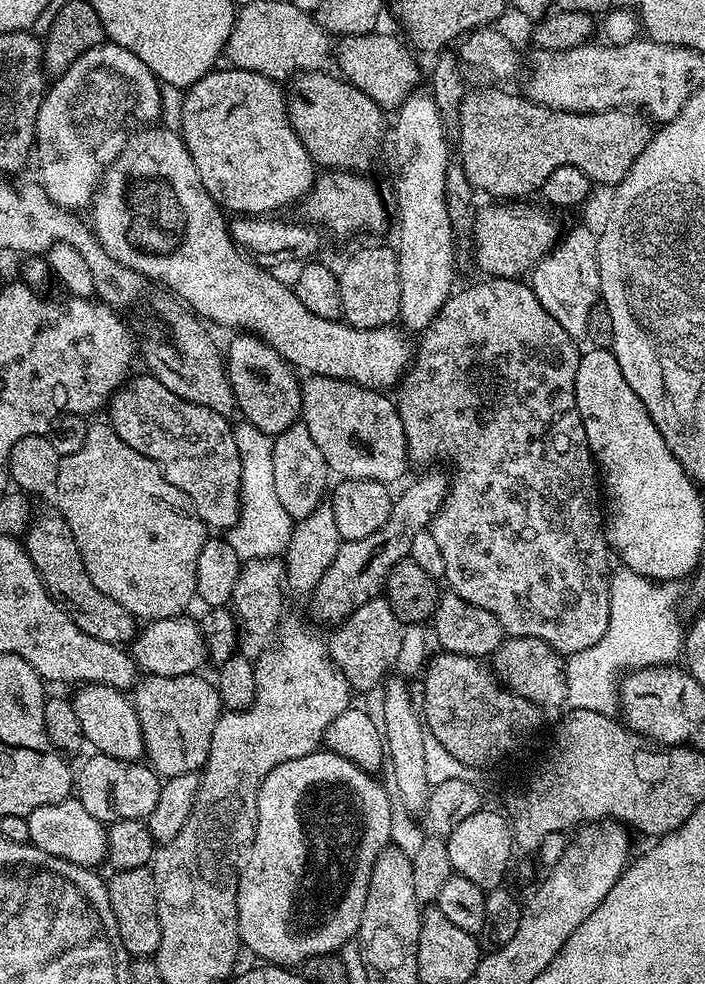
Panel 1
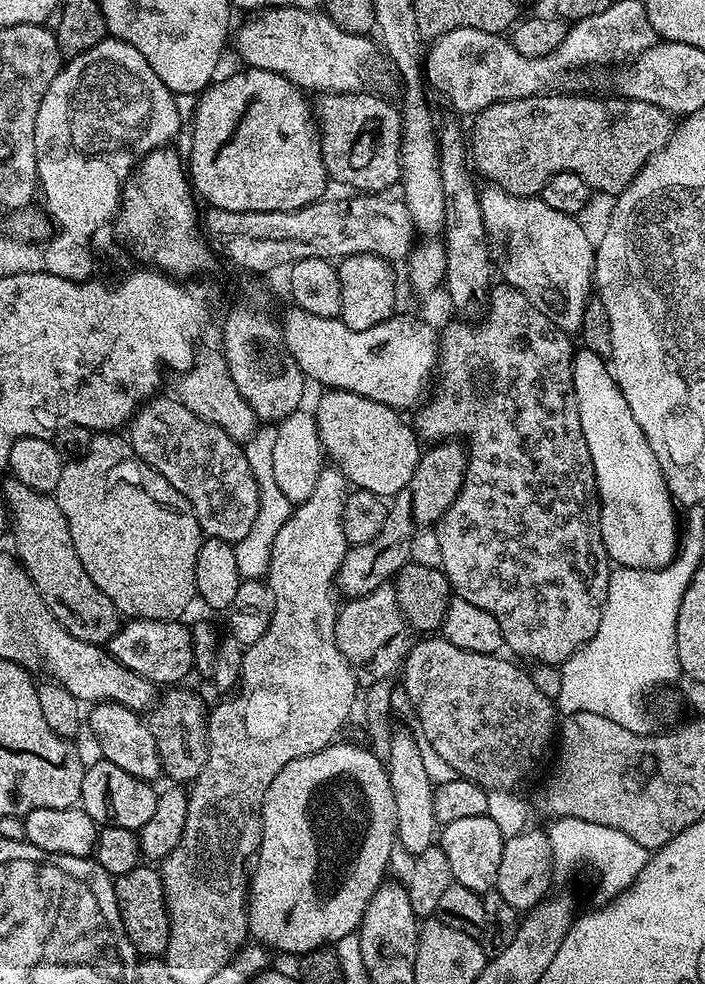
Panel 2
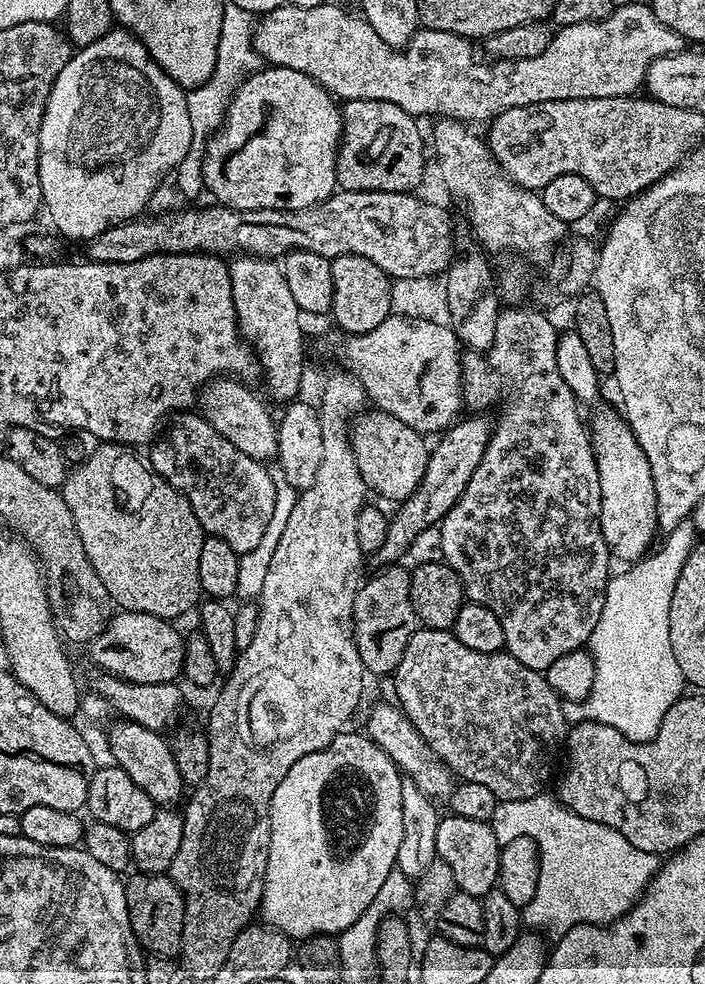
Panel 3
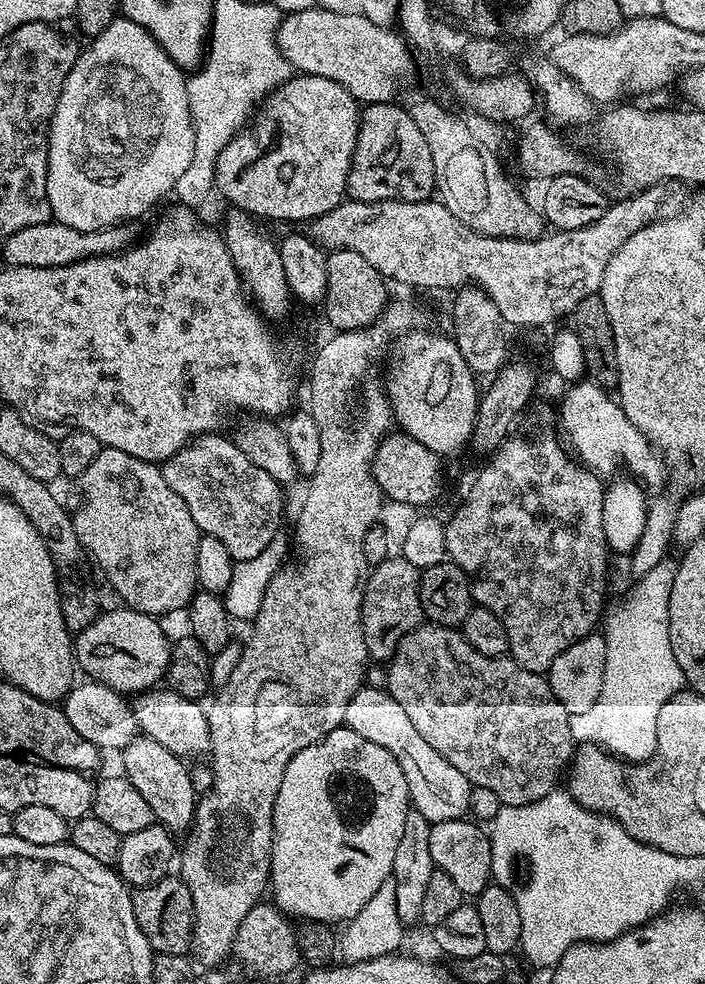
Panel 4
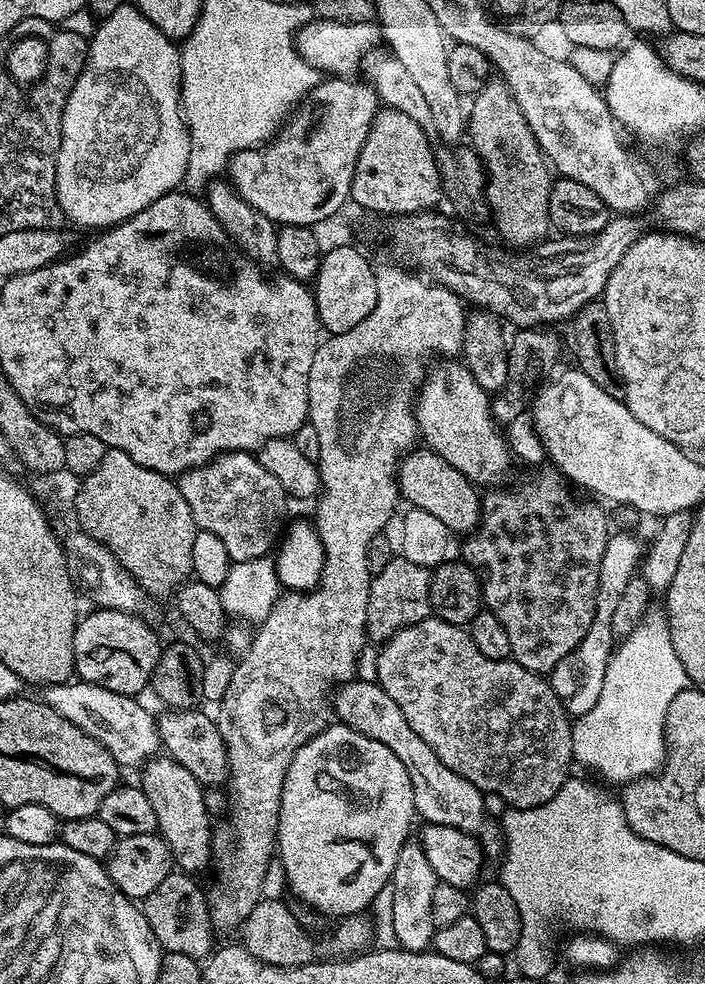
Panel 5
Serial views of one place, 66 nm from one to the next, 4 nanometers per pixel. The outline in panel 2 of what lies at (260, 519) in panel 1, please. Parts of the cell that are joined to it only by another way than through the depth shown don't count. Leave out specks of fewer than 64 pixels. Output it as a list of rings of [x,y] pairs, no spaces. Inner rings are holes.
[[[272,426],[261,427],[249,440],[243,441],[244,457],[252,473],[256,475],[256,486],[260,490],[260,505],[254,518],[254,526],[250,526],[250,534],[246,538],[235,541],[234,547],[238,558],[238,570],[245,581],[267,577],[270,566],[270,554],[274,550],[274,538],[278,538],[278,530],[291,516],[294,505],[279,490],[274,480],[273,449],[276,429]]]

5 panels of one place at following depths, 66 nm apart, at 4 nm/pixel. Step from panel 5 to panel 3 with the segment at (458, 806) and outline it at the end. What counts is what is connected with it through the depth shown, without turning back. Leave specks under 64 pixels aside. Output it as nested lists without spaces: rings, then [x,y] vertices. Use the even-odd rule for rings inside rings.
[[[395,703],[376,704],[368,712],[368,729],[366,729],[368,739],[373,740],[387,756],[396,763],[396,767],[407,779],[412,780],[418,786],[422,794],[429,797],[433,802],[447,801],[454,789],[454,777],[449,772],[448,767],[442,763],[430,750],[430,746],[414,730],[410,718]]]

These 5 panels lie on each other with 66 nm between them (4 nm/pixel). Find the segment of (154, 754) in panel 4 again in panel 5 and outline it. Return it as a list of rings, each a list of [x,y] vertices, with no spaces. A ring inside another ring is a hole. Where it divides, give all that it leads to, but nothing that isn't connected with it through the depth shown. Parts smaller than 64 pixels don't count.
[[[167,754],[148,760],[142,771],[138,786],[150,798],[150,806],[154,806],[156,832],[168,843],[175,867],[189,874],[197,874],[203,868],[205,871],[212,862],[214,824],[203,801],[204,788],[186,766]]]

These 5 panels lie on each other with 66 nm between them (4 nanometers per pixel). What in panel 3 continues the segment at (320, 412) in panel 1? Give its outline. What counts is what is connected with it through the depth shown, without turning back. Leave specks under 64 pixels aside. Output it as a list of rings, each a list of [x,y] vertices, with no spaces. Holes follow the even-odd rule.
[[[368,410],[355,417],[350,439],[358,462],[358,474],[362,474],[369,493],[377,492],[384,500],[402,502],[416,492],[416,487],[422,482],[422,474],[426,474],[430,451],[429,441],[424,441],[427,439],[421,433],[384,411]]]

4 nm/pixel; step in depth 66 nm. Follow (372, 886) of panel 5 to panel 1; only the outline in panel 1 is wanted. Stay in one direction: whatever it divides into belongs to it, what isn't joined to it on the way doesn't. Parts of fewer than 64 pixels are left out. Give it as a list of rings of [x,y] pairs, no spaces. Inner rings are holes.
[[[317,750],[302,758],[294,758],[274,766],[270,774],[264,776],[262,786],[258,790],[256,803],[256,833],[252,846],[246,853],[246,863],[239,869],[240,885],[236,895],[238,906],[238,934],[241,945],[248,948],[261,961],[281,966],[299,966],[311,956],[326,956],[339,953],[345,944],[357,935],[359,922],[362,921],[363,906],[366,905],[367,887],[370,886],[371,870],[379,852],[389,847],[391,841],[393,802],[388,801],[388,792],[376,781],[377,777],[364,771],[354,761],[340,757],[329,750]]]

